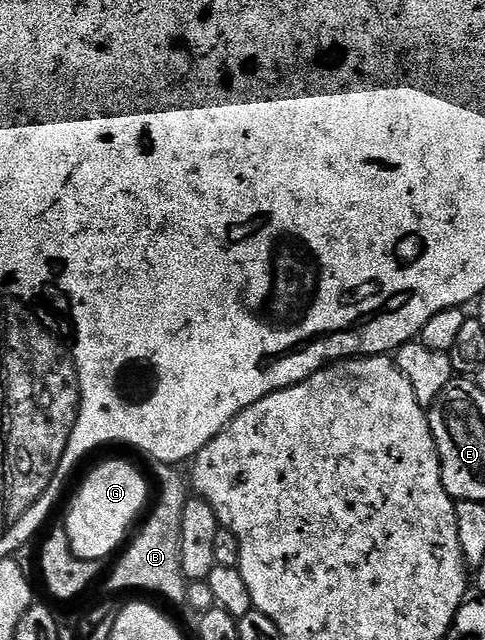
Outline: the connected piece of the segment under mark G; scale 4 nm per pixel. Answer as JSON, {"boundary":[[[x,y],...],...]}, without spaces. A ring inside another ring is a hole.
{"boundary":[[[111,459],[108,463],[93,468],[88,473],[87,480],[80,485],[79,492],[72,497],[71,508],[67,511],[65,526],[73,553],[82,559],[100,561],[106,560],[106,555],[114,556],[124,546],[132,530],[131,522],[139,514],[140,516],[144,514],[148,506],[146,503],[147,483],[133,464]],[[143,506],[145,506],[144,511]],[[127,530],[129,530],[128,535]]]}

